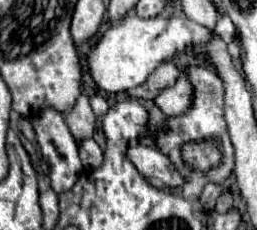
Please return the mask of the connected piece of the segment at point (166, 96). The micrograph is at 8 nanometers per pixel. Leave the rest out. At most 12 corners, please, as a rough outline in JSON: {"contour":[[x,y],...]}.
{"contour":[[181,75],[175,85],[155,97],[165,115],[181,115],[191,107],[189,79]]}

